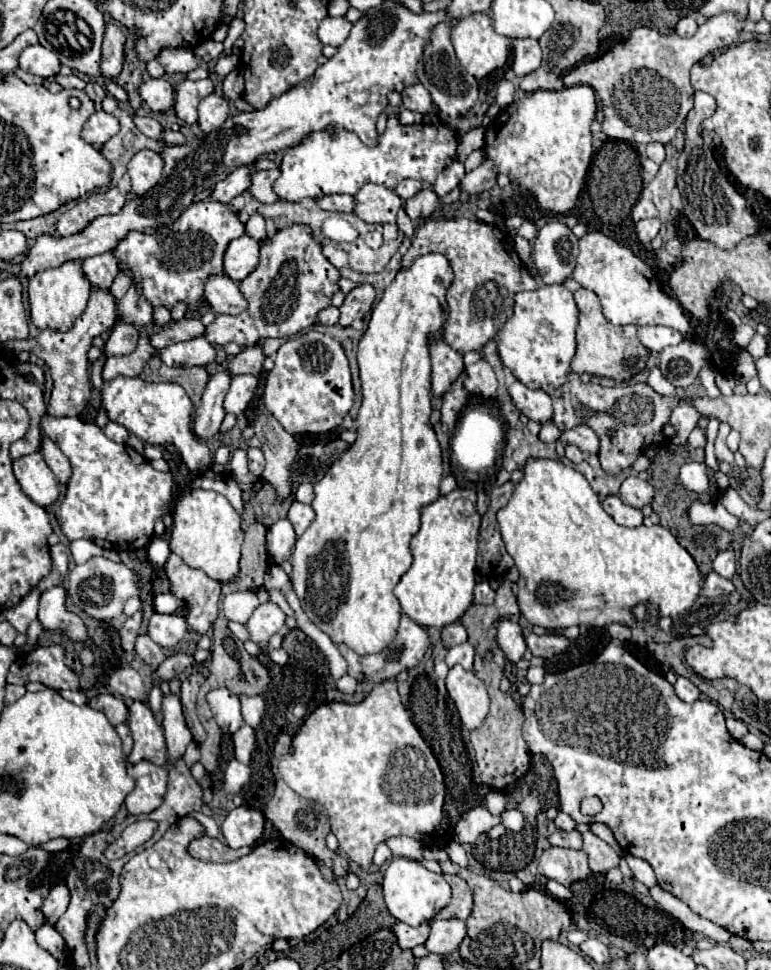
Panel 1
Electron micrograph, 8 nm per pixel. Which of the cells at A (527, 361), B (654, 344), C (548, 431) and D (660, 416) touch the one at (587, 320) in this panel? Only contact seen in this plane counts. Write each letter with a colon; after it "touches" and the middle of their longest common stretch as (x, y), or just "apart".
A: touches (575, 330)
B: touches (641, 342)
C: apart
D: touches (580, 373)

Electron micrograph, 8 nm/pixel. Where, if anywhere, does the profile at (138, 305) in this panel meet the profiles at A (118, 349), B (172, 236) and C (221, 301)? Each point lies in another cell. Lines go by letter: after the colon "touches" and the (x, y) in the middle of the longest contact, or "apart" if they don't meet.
A: touches (127, 322)
B: touches (143, 294)
C: apart

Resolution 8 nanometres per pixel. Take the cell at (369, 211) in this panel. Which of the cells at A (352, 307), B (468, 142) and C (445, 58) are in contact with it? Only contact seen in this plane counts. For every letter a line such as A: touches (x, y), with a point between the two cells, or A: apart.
A: apart
B: apart
C: apart

